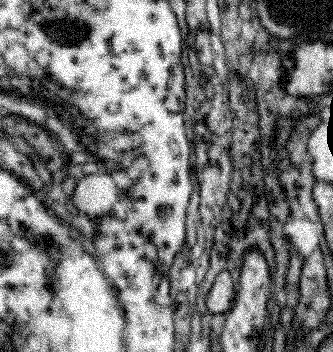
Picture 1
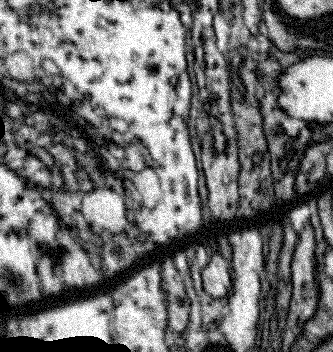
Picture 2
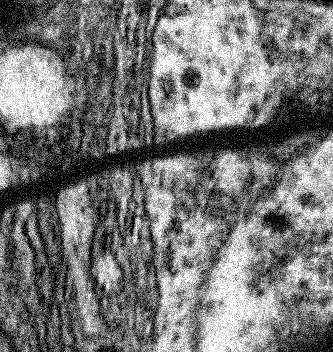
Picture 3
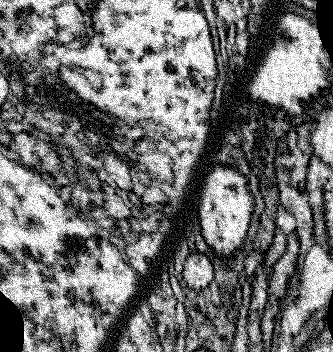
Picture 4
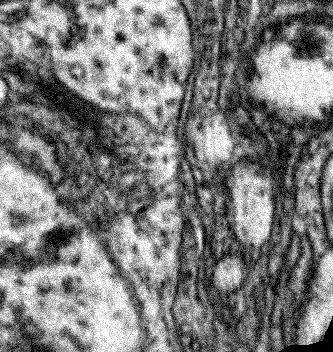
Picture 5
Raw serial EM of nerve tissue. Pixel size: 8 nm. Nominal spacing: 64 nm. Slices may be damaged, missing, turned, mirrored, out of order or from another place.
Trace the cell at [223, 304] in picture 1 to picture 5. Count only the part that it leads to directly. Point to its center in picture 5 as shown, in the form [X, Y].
[229, 274]

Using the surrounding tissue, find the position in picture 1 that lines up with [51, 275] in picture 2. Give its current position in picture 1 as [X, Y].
[45, 254]

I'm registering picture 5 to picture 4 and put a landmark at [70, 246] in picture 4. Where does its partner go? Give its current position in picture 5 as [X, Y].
[53, 241]

